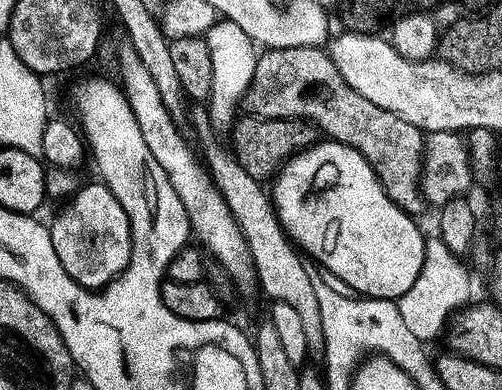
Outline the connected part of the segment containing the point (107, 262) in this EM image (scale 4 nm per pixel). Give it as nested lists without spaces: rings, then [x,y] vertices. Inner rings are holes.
[[[95,181],[91,187],[83,186],[78,194],[73,196],[65,204],[66,207],[58,215],[58,220],[50,227],[52,245],[56,249],[56,257],[60,257],[60,265],[81,287],[95,293],[101,292],[110,286],[114,280],[126,272],[126,266],[130,264],[130,254],[132,249],[132,229],[130,228],[130,218],[128,213],[120,205],[120,201],[101,182]]]

